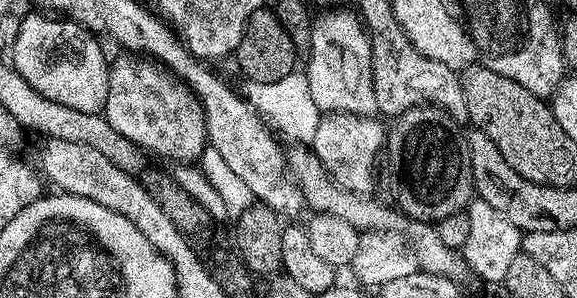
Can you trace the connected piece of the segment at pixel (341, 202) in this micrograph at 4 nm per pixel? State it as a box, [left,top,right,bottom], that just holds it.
[288,149,404,232]

